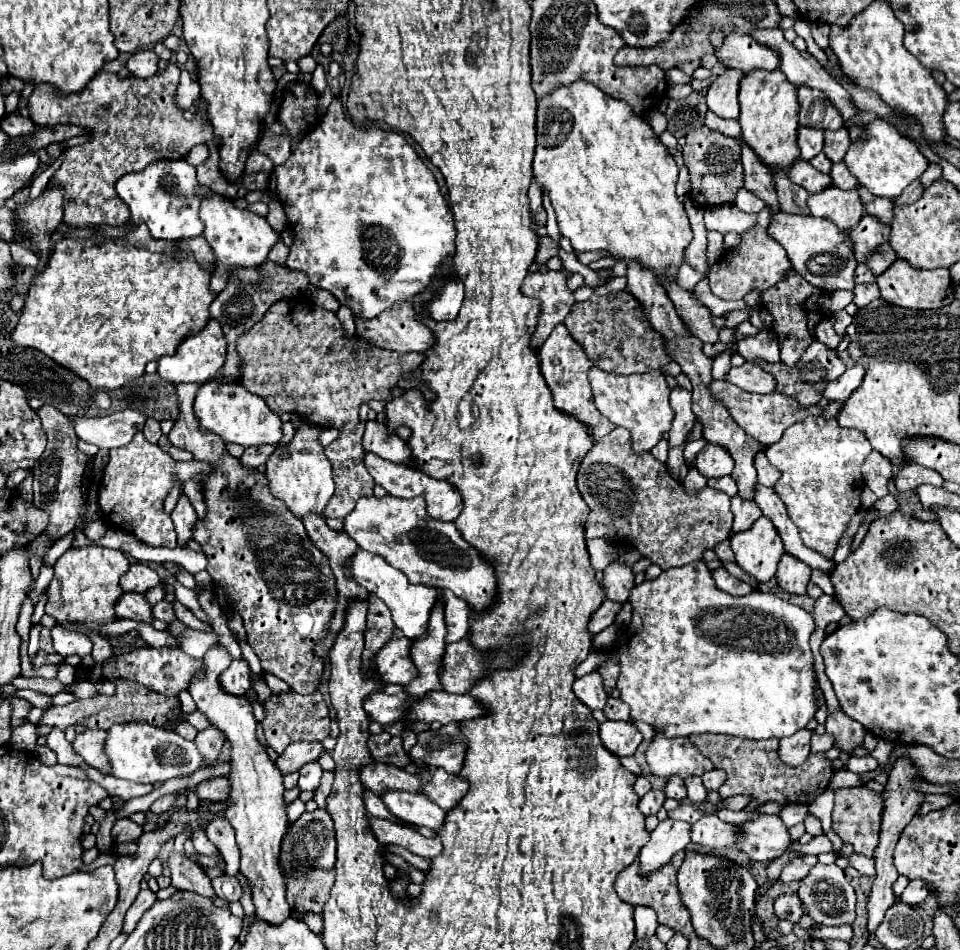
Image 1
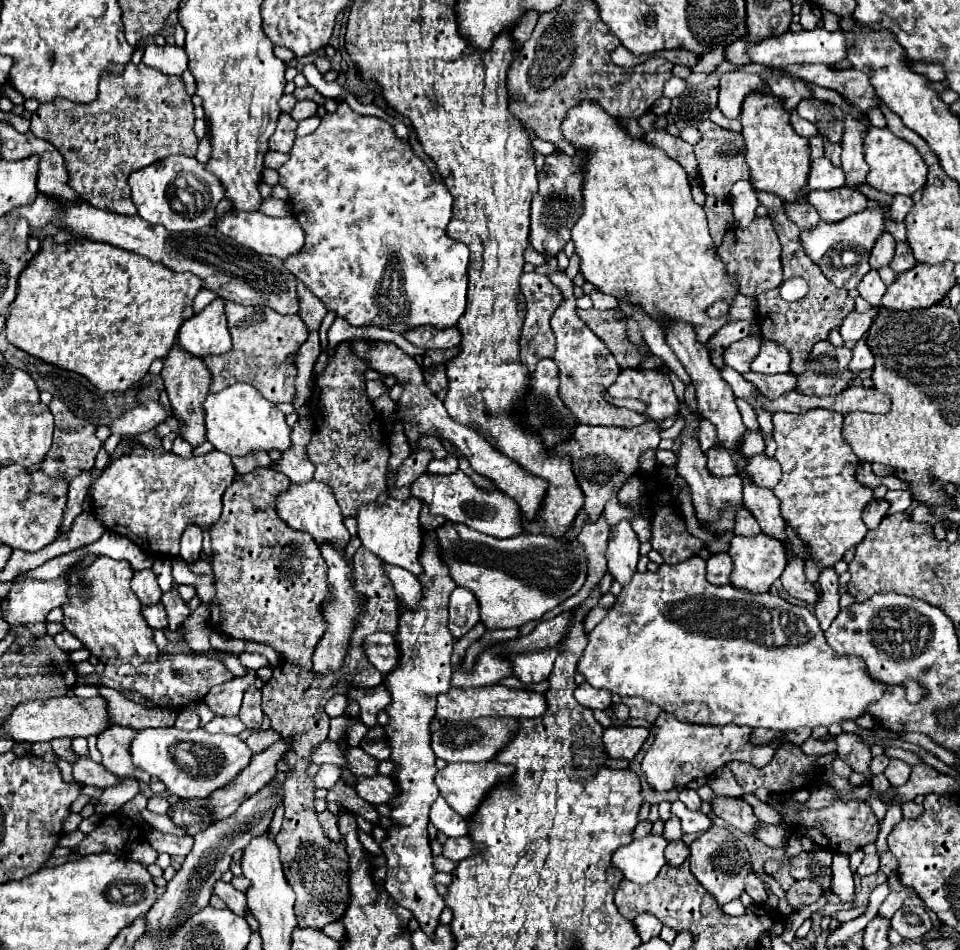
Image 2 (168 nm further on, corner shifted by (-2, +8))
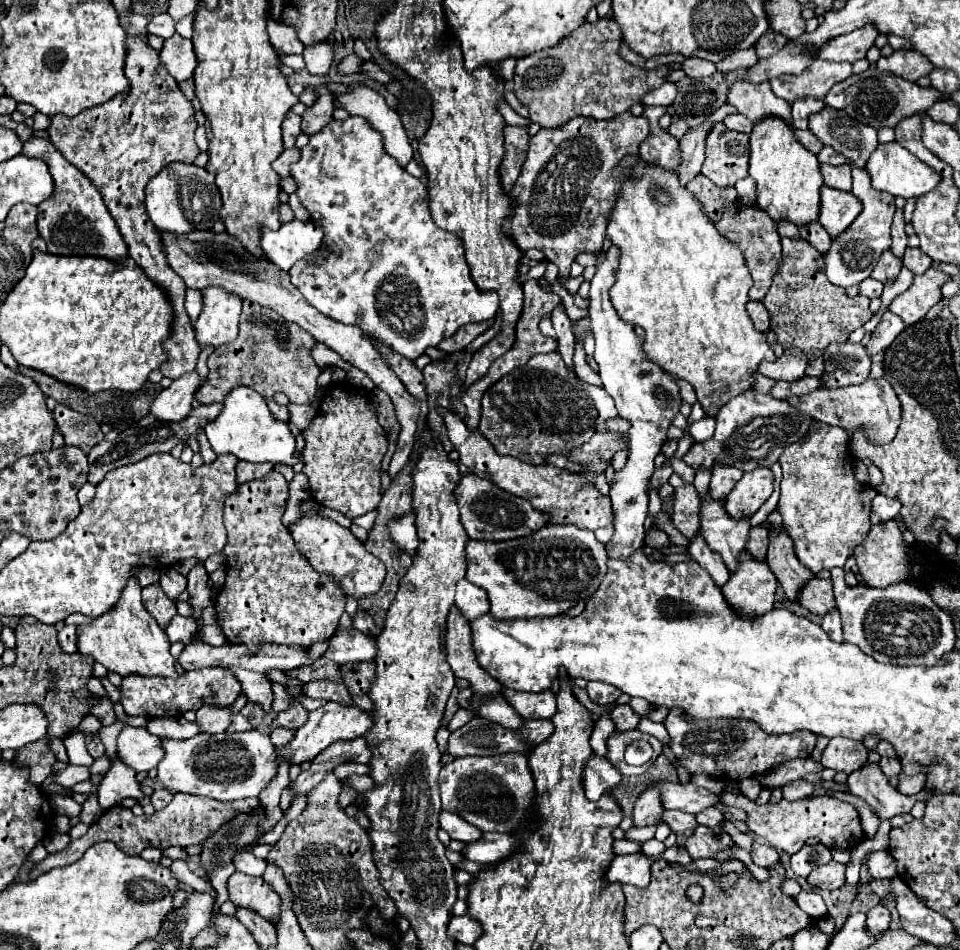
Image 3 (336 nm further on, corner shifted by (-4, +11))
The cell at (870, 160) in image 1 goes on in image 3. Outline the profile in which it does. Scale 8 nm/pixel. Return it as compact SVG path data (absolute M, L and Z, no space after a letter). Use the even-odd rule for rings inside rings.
M897 141L879 143L875 153L871 153L871 157L867 161L867 171L871 175L871 183L875 189L887 191L887 193L891 193L895 197L903 197L903 199L919 197L919 195L931 191L941 181L941 175L935 169L931 169L923 161L919 161L915 155L911 155L907 149L903 149Z

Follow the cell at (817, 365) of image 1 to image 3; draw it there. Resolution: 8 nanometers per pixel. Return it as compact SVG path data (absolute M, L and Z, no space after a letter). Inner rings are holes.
M831 343L823 355L823 381L825 389L837 389L847 385L859 385L869 377L871 359L861 343Z

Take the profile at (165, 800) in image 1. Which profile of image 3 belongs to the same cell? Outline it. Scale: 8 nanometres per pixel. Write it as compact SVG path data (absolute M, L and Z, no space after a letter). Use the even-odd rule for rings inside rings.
M157 789L157 791L153 791L153 795L151 795L151 803L153 803L153 807L155 807L157 811L163 809L163 807L167 807L171 799L173 799L173 793L167 791L167 789Z

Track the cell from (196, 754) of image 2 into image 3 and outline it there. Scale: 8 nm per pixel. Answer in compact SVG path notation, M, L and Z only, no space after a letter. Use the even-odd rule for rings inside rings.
M257 729L243 733L199 733L191 739L161 741L165 757L159 761L157 779L171 793L203 795L217 801L235 801L243 797L257 797L277 773L275 747L267 733Z

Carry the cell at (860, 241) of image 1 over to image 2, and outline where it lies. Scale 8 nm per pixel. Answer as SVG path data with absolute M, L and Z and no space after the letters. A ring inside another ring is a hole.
M885 232L885 236L881 236L881 240L875 244L875 248L871 252L871 258L869 258L871 268L879 270L883 266L889 266L893 260L893 254L895 254L895 246L897 246L895 238L889 232Z

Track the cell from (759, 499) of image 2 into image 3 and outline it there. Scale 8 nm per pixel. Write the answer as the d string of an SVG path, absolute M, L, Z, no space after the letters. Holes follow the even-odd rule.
M769 527L769 551L767 551L767 563L771 571L775 573L777 581L783 585L783 591L791 601L797 601L797 591L803 587L805 581L813 577L813 573L799 563L795 557L793 541L787 533L787 529L771 529Z

